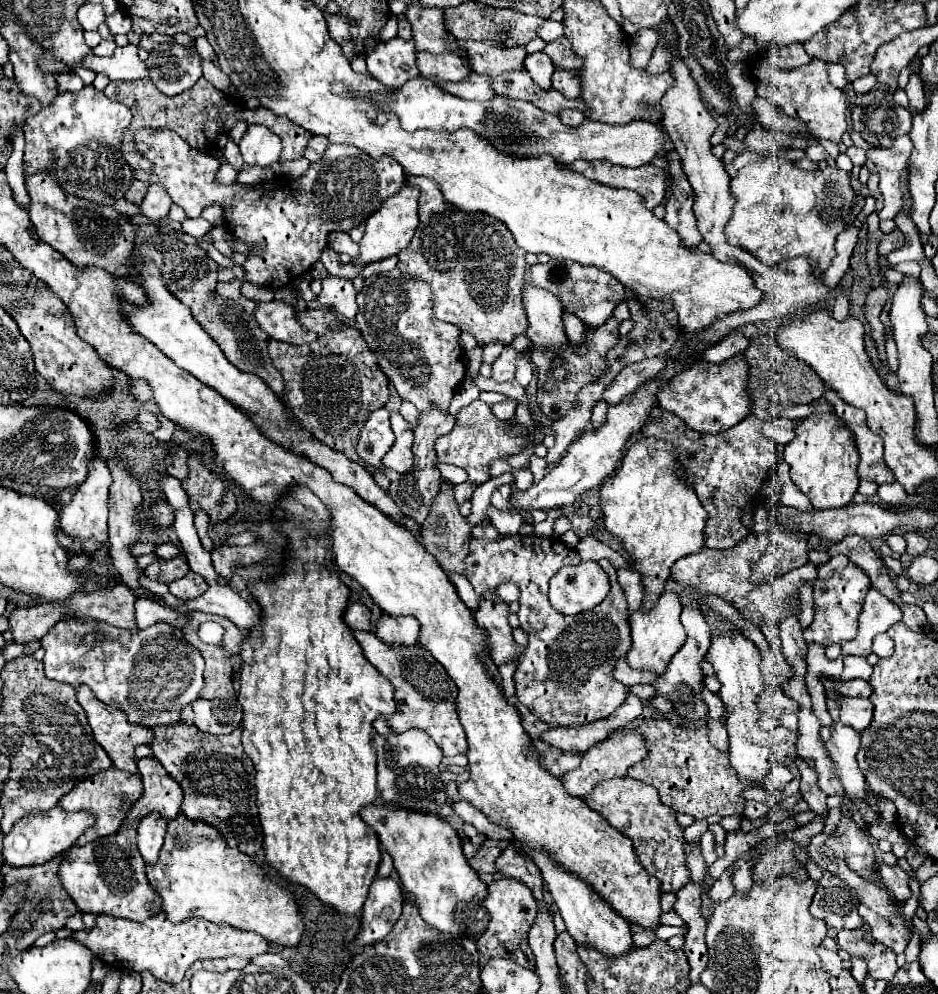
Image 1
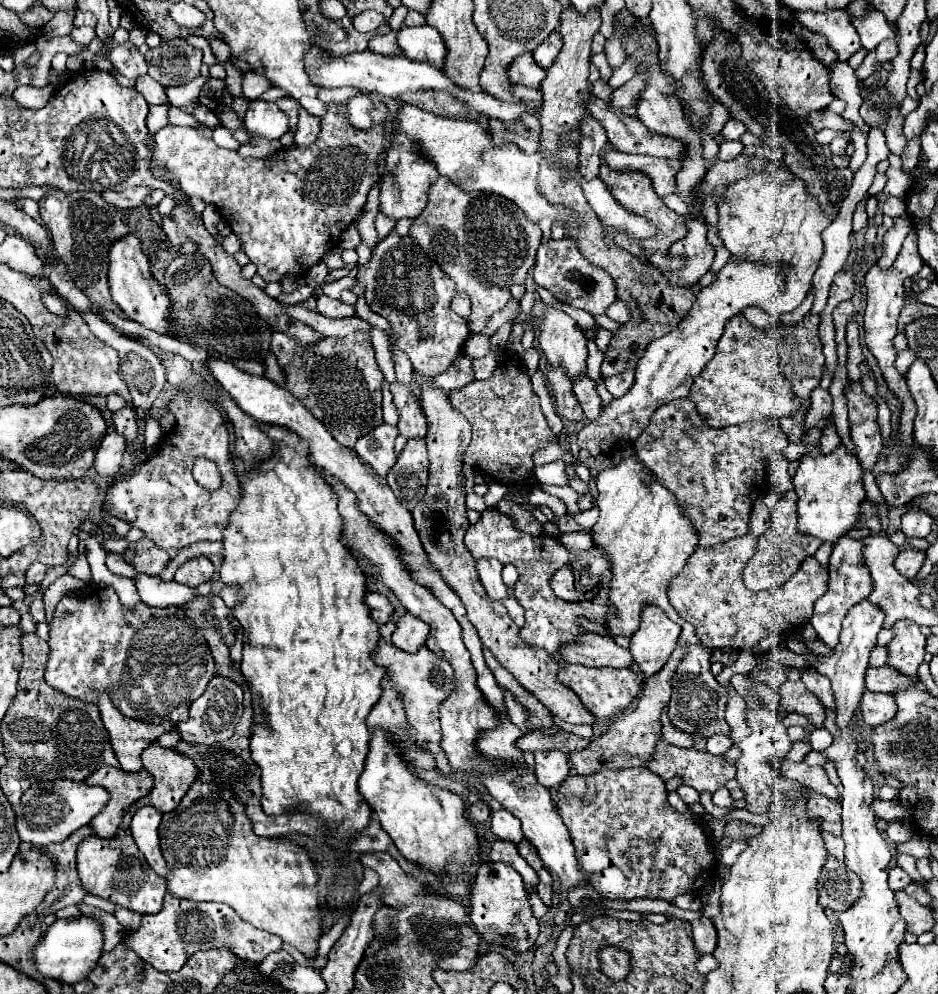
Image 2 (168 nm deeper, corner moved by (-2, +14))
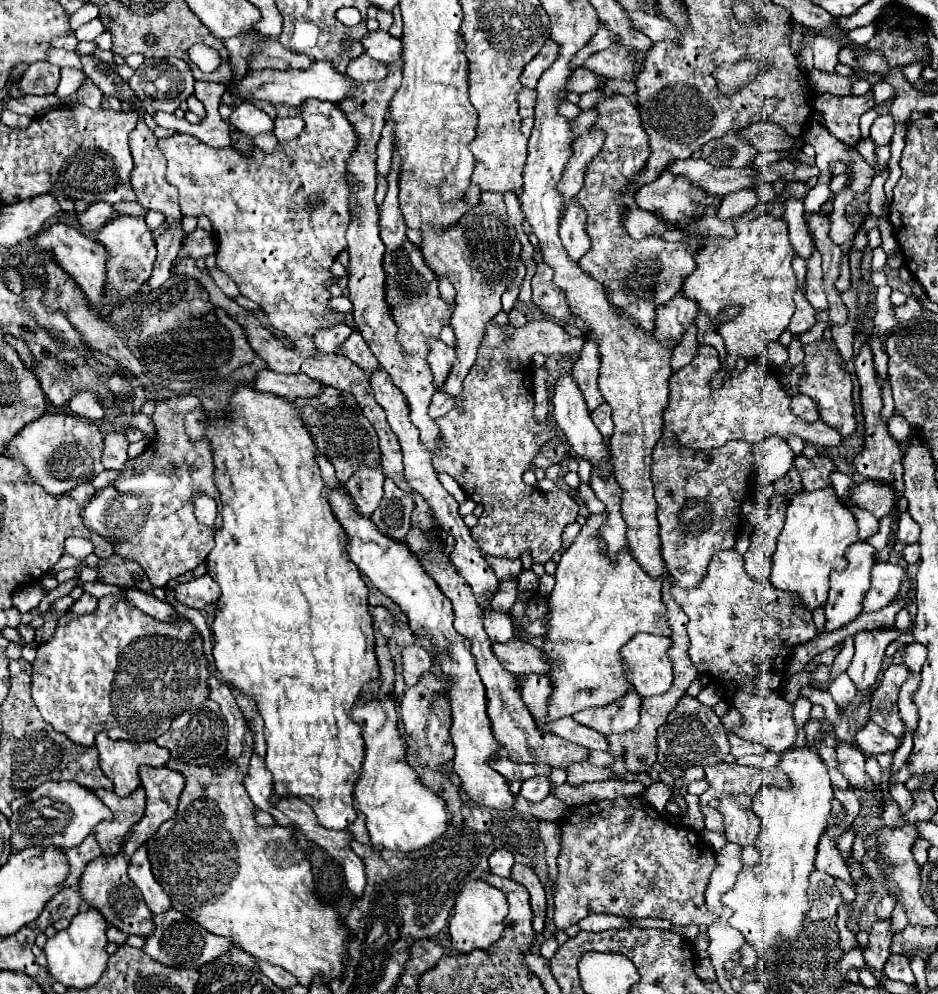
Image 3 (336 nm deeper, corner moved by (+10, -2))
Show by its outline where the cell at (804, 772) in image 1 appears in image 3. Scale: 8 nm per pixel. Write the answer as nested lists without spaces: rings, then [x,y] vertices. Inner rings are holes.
[[[824,832],[820,838],[818,854],[816,854],[816,868],[852,884],[852,880],[848,880],[848,868],[844,868],[844,860],[840,856],[840,850],[836,848],[836,842],[828,836],[828,832]]]

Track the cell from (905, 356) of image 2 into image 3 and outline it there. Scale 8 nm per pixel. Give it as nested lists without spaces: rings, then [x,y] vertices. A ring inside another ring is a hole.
[[[892,414],[892,418],[888,420],[888,430],[892,432],[892,436],[894,436],[900,444],[904,444],[904,442],[908,440],[908,436],[910,436],[910,424],[904,422],[900,414],[896,414],[896,416]]]

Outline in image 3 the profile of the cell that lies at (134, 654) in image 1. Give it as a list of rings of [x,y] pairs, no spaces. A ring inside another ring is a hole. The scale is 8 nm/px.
[[[114,596],[100,598],[98,608],[90,614],[64,614],[52,638],[38,644],[32,666],[32,698],[42,718],[84,746],[92,746],[98,732],[108,732],[112,740],[156,740],[168,732],[176,716],[208,698],[208,666],[196,628],[190,622],[160,624],[156,618],[144,612],[140,614],[138,608]]]

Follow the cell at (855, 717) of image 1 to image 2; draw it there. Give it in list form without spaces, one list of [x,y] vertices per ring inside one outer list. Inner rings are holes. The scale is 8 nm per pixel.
[[[864,692],[860,706],[862,706],[862,720],[868,726],[880,726],[880,724],[892,720],[892,716],[896,716],[894,700],[890,700],[890,696],[886,696],[886,694]]]

